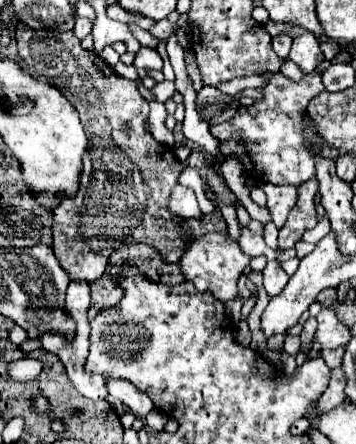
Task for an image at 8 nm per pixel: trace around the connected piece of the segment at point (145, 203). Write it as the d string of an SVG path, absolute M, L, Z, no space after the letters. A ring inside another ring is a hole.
M24 24L16 26L16 42L18 42L18 54L28 66L28 72L42 82L54 84L64 98L78 110L82 126L88 134L88 150L82 158L84 170L82 170L82 180L80 180L80 190L76 198L64 200L56 210L54 210L54 244L52 250L60 262L60 266L66 270L70 280L84 280L92 282L104 274L104 268L108 264L108 256L114 248L120 248L124 244L134 244L134 242L146 242L154 248L160 250L164 260L168 262L178 262L178 256L182 256L182 244L180 244L180 234L178 224L174 224L174 216L168 212L168 198L172 188L178 182L178 174L182 172L184 166L192 166L200 172L202 178L210 182L214 192L220 196L222 202L230 204L232 202L232 192L226 188L224 180L206 164L204 156L196 150L190 154L186 164L178 162L176 156L172 154L170 146L156 142L146 130L144 130L144 118L148 116L148 102L142 98L138 88L134 86L132 80L126 80L118 76L96 52L84 50L80 46L80 40L74 36L74 32L62 32L62 34L46 34L32 30ZM124 122L132 124L130 134L122 134L120 126Z

